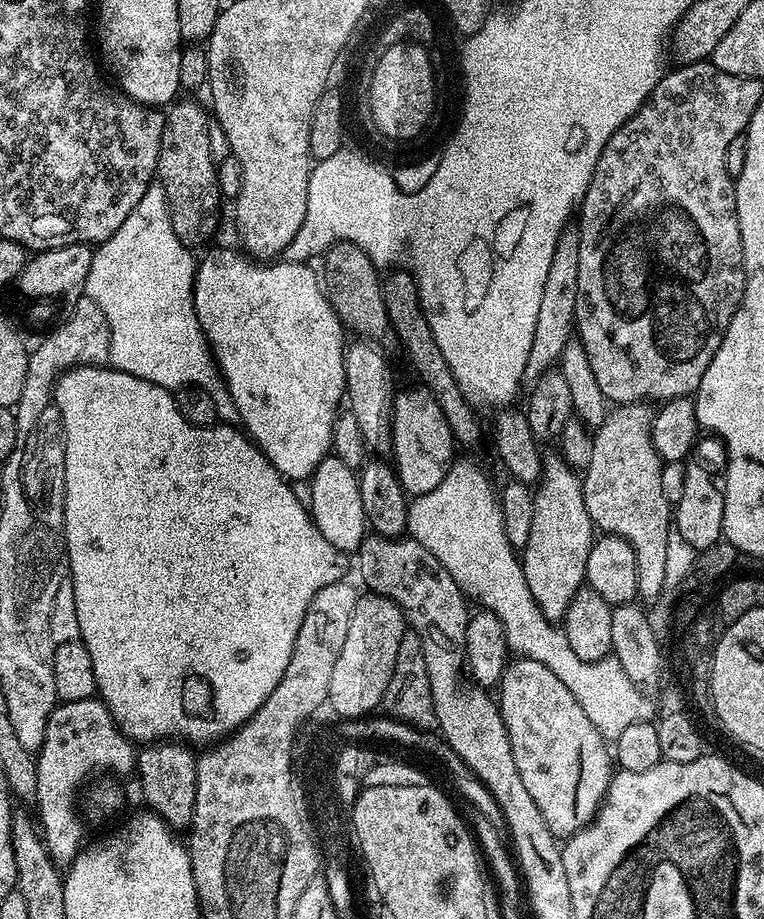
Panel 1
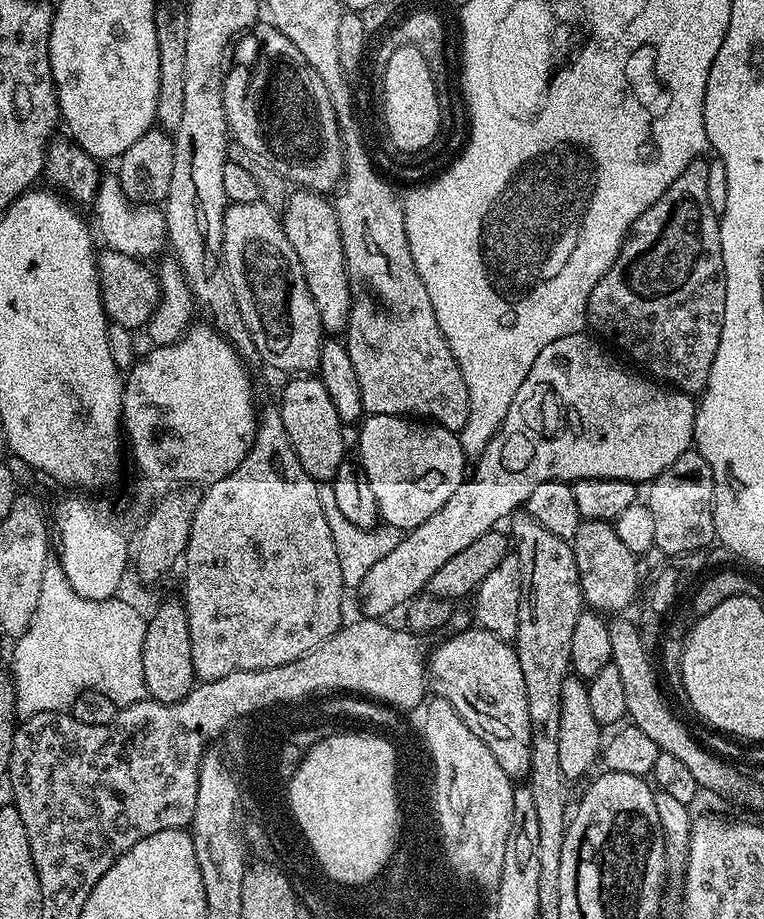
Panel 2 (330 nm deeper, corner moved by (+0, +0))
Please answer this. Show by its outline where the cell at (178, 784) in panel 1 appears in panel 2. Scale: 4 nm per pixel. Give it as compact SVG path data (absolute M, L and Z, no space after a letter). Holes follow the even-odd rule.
M179 599L158 605L148 620L146 638L142 642L142 674L146 678L148 696L163 704L177 704L192 693L197 675L190 658L188 612Z

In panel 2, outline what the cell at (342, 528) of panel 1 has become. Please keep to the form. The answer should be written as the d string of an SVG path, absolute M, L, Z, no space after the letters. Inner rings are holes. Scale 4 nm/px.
M300 374L284 388L278 407L282 426L286 426L286 434L290 438L290 446L294 446L294 454L298 454L298 462L317 482L330 482L338 470L338 466L346 459L344 452L345 425L338 418L338 410L334 410L334 402L330 402L330 394L326 394L326 386L312 374Z

